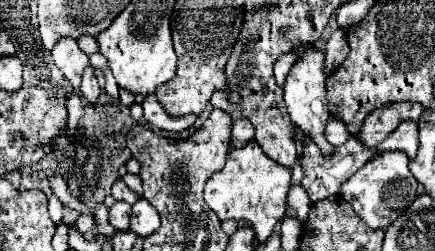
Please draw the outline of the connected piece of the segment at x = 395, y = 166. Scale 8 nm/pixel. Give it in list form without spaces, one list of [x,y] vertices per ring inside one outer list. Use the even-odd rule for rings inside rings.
[[[385,151],[367,161],[341,187],[341,197],[371,229],[387,229],[417,197],[417,181],[409,171],[409,157],[401,151]]]

